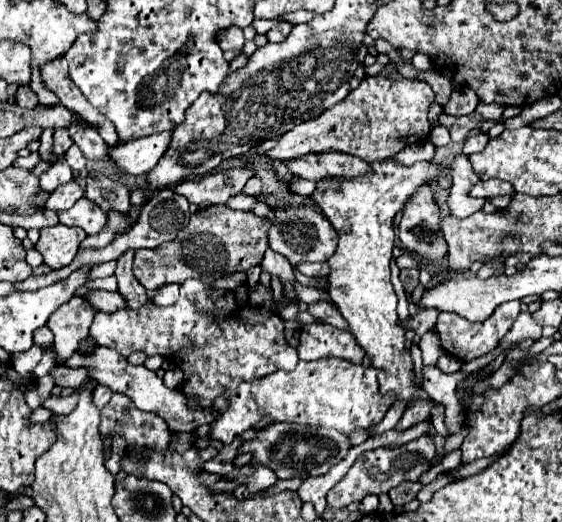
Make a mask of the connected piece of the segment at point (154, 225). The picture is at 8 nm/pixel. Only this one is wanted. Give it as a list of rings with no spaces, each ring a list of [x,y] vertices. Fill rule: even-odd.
[[[164,189],[164,191],[160,191],[158,195],[154,195],[154,199],[150,199],[150,201],[142,207],[140,219],[136,221],[134,229],[126,231],[124,235],[120,235],[116,241],[112,241],[110,245],[106,245],[106,247],[102,247],[102,249],[86,249],[86,251],[78,251],[78,255],[74,257],[74,261],[72,261],[70,265],[66,265],[66,267],[62,267],[62,269],[58,269],[58,271],[50,271],[48,275],[28,277],[26,281],[16,283],[16,289],[28,289],[28,291],[32,291],[32,289],[40,289],[40,287],[52,285],[52,283],[56,283],[56,281],[68,277],[74,269],[80,269],[82,265],[88,265],[88,263],[98,265],[98,263],[104,263],[104,261],[118,259],[118,257],[120,257],[122,253],[126,253],[128,249],[134,249],[134,251],[136,251],[136,249],[142,249],[142,247],[150,247],[150,249],[152,249],[152,247],[158,247],[158,245],[162,245],[162,243],[174,239],[174,237],[178,235],[178,231],[184,229],[184,227],[188,225],[188,221],[190,221],[190,211],[188,211],[188,201],[186,201],[186,197],[174,193],[172,189]]]

